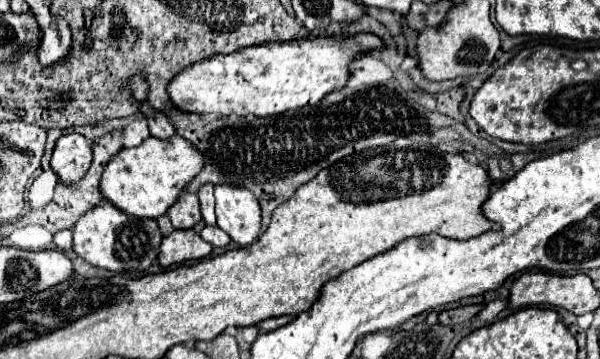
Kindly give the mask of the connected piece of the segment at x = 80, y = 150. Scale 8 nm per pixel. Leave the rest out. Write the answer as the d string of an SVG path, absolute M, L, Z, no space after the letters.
M77 133L63 135L57 139L53 155L51 155L51 169L59 177L61 183L71 185L85 177L91 165L91 143Z

